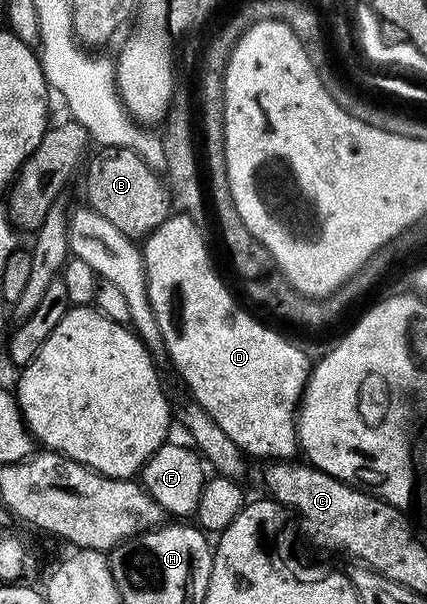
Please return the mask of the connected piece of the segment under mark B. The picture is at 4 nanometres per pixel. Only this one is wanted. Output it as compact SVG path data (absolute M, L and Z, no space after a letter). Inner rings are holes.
M106 145L104 149L94 158L92 155L84 167L84 201L90 210L111 220L119 232L134 240L144 239L171 217L171 199L166 179L156 174L144 158L125 146Z

